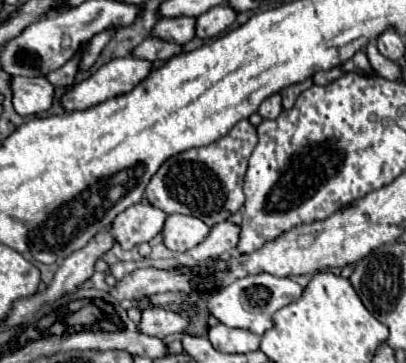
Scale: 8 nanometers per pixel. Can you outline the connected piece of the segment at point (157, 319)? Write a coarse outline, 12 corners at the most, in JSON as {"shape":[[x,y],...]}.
{"shape":[[144,308],[138,330],[166,338],[188,320],[162,308]]}

